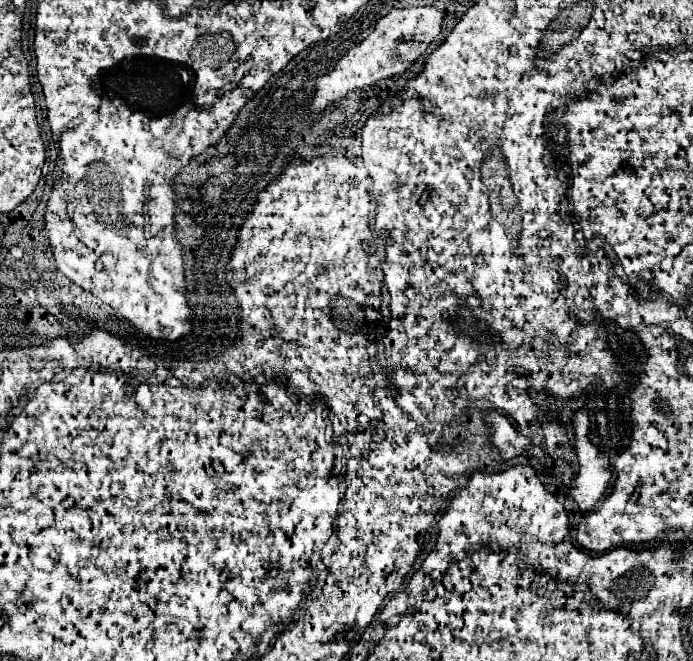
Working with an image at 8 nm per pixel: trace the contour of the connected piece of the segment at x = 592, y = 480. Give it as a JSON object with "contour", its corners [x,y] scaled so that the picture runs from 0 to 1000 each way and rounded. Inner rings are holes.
{"contour":[[[846,617],[831,632],[843,632],[837,641],[831,641],[837,644],[831,651],[831,684],[843,684],[843,687],[834,687],[837,708],[834,708],[834,720],[825,729],[823,750],[834,759],[840,775],[848,775],[872,750],[872,741],[877,738],[877,729],[883,723],[880,690],[866,675],[857,675],[846,660],[848,657]]]}

